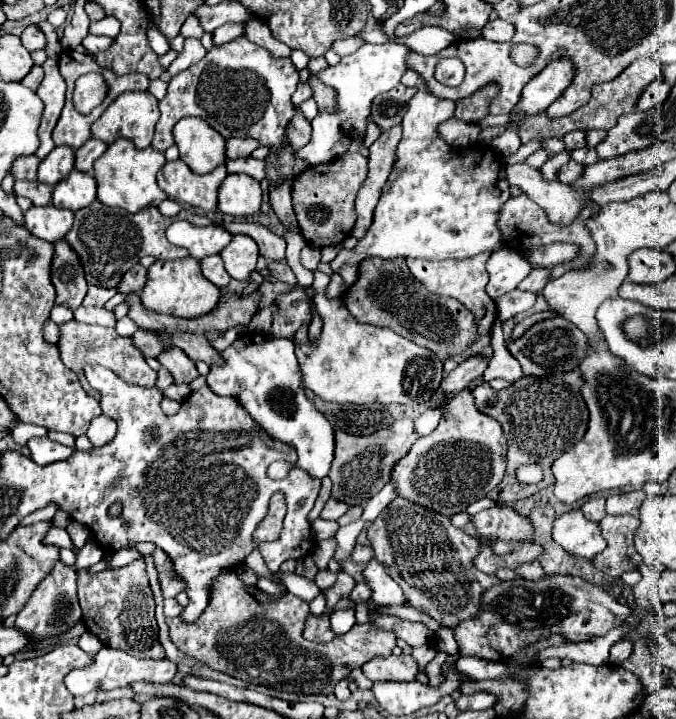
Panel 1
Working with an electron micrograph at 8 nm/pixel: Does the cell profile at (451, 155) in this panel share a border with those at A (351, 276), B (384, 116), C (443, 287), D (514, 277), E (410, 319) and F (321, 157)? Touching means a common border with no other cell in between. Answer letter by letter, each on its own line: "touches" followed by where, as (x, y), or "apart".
A: touches (347, 264)
B: touches (409, 100)
C: touches (447, 258)
D: touches (503, 251)
E: touches (382, 258)
F: touches (402, 75)

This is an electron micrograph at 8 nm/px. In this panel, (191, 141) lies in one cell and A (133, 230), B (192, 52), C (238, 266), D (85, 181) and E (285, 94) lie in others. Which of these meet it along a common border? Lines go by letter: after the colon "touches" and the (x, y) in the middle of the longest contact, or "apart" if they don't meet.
A: apart
B: apart
C: apart
D: apart
E: touches (200, 118)

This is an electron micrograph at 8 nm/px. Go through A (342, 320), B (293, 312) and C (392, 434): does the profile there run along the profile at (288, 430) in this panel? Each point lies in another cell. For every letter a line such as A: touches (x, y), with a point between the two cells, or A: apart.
A: touches (299, 369)
B: touches (281, 337)
C: touches (333, 453)

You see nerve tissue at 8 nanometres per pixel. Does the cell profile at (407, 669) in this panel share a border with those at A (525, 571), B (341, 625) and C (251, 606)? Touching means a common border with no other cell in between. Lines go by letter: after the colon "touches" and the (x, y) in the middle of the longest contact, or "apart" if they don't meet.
A: apart
B: apart
C: touches (374, 657)

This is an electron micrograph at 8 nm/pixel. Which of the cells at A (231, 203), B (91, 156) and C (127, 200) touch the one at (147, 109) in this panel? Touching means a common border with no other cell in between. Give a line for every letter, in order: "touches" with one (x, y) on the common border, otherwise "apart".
A: apart
B: touches (100, 140)
C: touches (131, 141)

